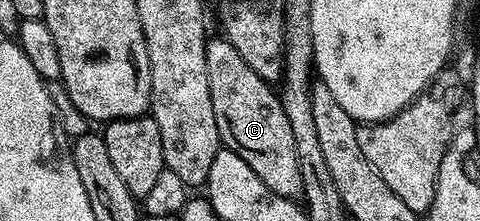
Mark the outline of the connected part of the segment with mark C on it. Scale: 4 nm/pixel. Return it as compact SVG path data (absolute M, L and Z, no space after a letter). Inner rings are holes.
M224 37L207 38L208 90L212 97L212 114L216 116L218 142L240 161L244 161L272 189L272 193L294 199L302 194L300 161L296 161L296 141L292 137L292 125L284 113L279 92L263 81L236 53L236 49Z

